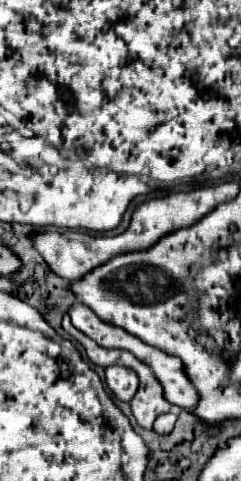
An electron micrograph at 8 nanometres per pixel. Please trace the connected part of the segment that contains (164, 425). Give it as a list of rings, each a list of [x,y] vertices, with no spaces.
[[[163,413],[163,415],[159,415],[159,417],[155,419],[153,429],[155,429],[157,433],[161,433],[161,435],[171,433],[171,431],[173,431],[173,427],[175,427],[175,421],[177,421],[177,417],[175,417],[175,415],[171,415],[171,413]]]

